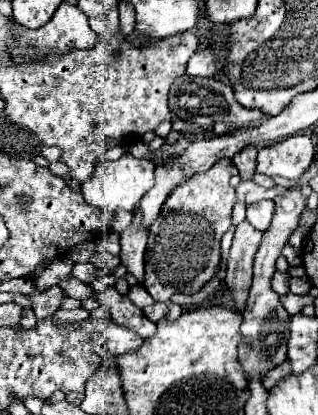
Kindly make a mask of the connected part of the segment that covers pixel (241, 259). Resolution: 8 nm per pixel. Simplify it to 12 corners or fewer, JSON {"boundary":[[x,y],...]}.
{"boundary":[[246,220],[234,232],[226,286],[238,310],[252,282],[252,262],[264,234]]}

